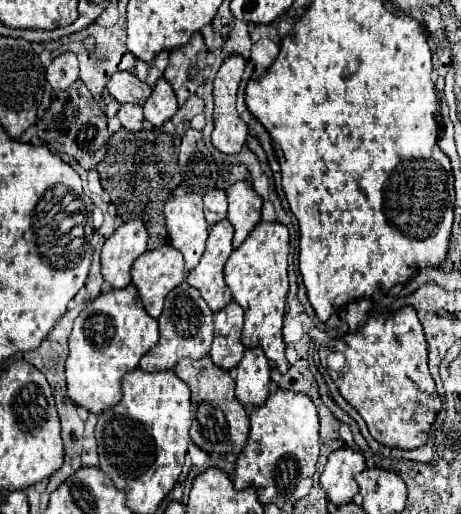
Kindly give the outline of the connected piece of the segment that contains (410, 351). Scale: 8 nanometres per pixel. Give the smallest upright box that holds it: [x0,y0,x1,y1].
[329,306,441,448]

